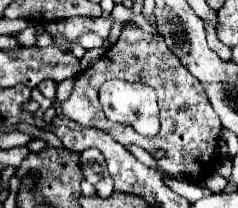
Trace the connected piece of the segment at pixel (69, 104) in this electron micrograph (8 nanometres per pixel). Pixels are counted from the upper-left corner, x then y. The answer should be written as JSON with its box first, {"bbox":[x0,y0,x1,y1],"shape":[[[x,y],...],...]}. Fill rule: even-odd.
{"bbox":[61,20,221,182],"shape":[[[129,20],[123,26],[123,32],[119,36],[117,44],[111,46],[107,50],[107,54],[89,68],[89,74],[79,74],[75,78],[73,94],[61,104],[61,110],[67,118],[71,118],[83,126],[93,126],[93,128],[107,132],[123,146],[137,144],[143,150],[147,150],[149,154],[153,154],[155,150],[163,150],[165,158],[155,160],[157,168],[161,172],[173,176],[175,180],[189,180],[189,182],[199,180],[201,182],[205,176],[209,176],[213,172],[213,166],[217,162],[215,150],[217,150],[217,140],[219,140],[219,132],[221,132],[221,122],[219,122],[219,116],[215,114],[215,110],[211,108],[211,102],[209,102],[201,82],[195,76],[191,76],[187,66],[181,64],[181,60],[165,44],[163,36],[159,36],[159,34],[153,36],[153,34],[145,32],[133,20]],[[111,78],[121,78],[127,82],[141,82],[141,84],[153,86],[157,90],[159,108],[161,108],[161,114],[159,114],[161,130],[157,136],[153,136],[153,138],[141,136],[133,130],[133,126],[117,124],[117,122],[111,122],[105,118],[101,104],[99,104],[97,90],[105,80],[111,80]]]}

